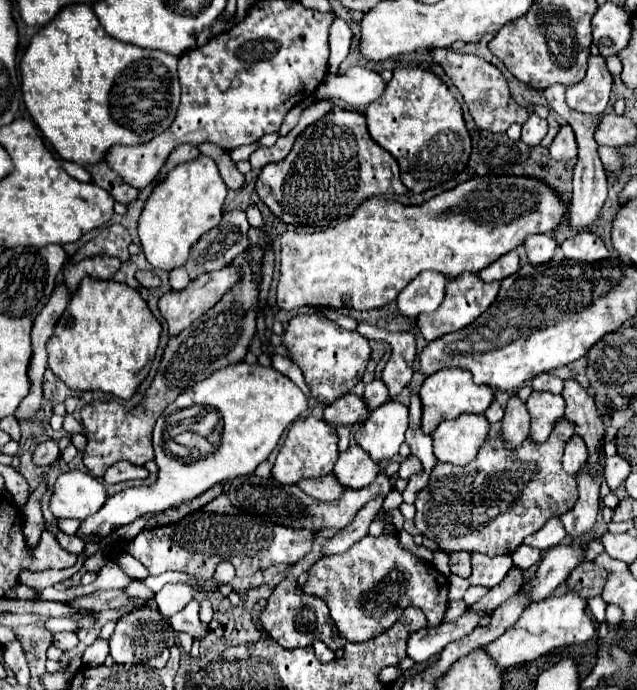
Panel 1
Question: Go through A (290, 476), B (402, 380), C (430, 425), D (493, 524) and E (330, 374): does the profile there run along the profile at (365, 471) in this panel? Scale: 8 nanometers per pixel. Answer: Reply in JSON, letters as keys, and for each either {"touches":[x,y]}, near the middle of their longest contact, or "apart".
{"A":{"touches":[335,462]},"B":"apart","C":"apart","D":"apart","E":"apart"}

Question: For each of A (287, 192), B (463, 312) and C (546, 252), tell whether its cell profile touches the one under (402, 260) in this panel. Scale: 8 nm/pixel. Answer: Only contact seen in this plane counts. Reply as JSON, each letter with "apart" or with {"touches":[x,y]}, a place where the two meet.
{"A":{"touches":[349,214]},"B":{"touches":[463,272]},"C":{"touches":[536,233]}}

